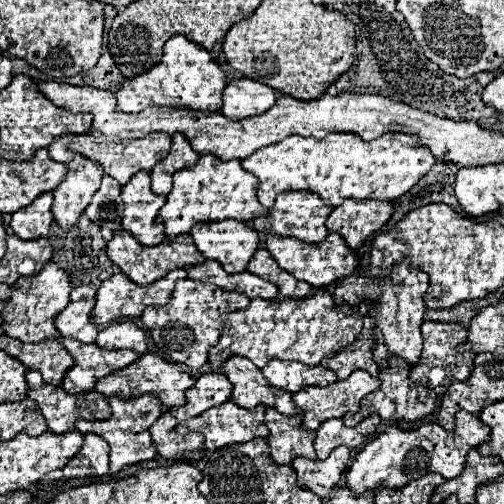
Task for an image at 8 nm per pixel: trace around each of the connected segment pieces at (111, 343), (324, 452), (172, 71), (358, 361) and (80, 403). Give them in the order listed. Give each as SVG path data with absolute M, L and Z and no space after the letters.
M128 320L114 322L98 334L96 344L106 350L130 348L138 354L144 354L146 352L146 334L134 322L128 322Z
M378 414L368 416L366 420L362 420L362 424L354 426L354 428L346 428L344 422L342 422L342 418L326 420L326 424L322 424L322 428L318 428L316 440L314 440L314 448L316 448L318 460L326 460L328 454L334 448L338 448L338 446L358 448L370 436L374 436L378 432L378 428L380 428Z
M172 36L162 54L162 62L150 68L150 72L144 72L142 76L136 76L134 80L126 80L124 86L116 92L118 110L126 114L142 112L148 106L170 106L170 108L188 108L188 110L200 110L200 112L218 112L222 108L222 90L226 88L226 76L220 70L218 62L204 50L198 48L198 44L186 40L186 36Z
M369 315L365 317L364 334L356 338L354 344L346 346L338 356L330 356L322 360L322 366L332 370L338 378L348 378L354 370L368 370L370 376L378 376L378 366L372 358L374 352L374 322Z
M44 384L38 390L30 390L28 396L40 406L48 428L54 434L76 430L78 420L106 420L110 418L110 406L106 396L98 392L70 396L62 386Z

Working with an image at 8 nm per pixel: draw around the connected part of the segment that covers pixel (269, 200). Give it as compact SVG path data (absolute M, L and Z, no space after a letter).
M330 134L322 140L288 136L282 142L276 142L276 144L256 150L252 156L242 160L242 168L252 172L258 178L256 194L258 194L258 200L266 208L274 206L274 200L280 192L290 192L290 190L314 192L332 208L340 206L342 200L346 200L346 198L352 198L352 200L374 198L374 200L394 202L396 198L406 194L436 162L430 156L428 148L418 148L416 142L418 140L414 140L414 136L404 136L404 134L386 134L386 136L372 140L372 142L364 142L364 140L360 140L360 136L354 136L354 134Z

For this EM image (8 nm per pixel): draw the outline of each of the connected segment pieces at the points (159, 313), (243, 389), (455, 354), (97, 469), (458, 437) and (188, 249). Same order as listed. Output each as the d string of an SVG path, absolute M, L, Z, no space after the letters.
M186 278L176 282L176 288L166 306L150 306L142 312L142 324L148 328L156 348L170 362L202 368L208 362L208 350L218 342L218 336L222 332L220 316L234 310L246 310L247 303L249 304L249 300L245 295L222 292L210 282L194 282Z
M234 356L232 360L226 360L224 374L228 376L228 380L234 386L232 402L236 402L238 406L242 406L246 410L254 410L256 406L262 404L262 406L276 408L278 412L282 412L286 416L294 416L294 414L302 412L294 404L292 394L270 386L268 380L262 376L262 372L258 368L254 368L254 364L246 358Z
M424 322L422 324L424 336L424 350L420 362L410 370L410 376L416 384L424 384L438 394L442 394L450 382L464 382L472 368L474 368L474 354L472 352L458 352L458 346L468 340L468 330L460 324L442 324L442 322Z
M86 434L82 450L70 460L70 480L78 476L104 476L108 474L110 446L96 434Z
M458 412L456 428L452 432L434 422L422 424L416 430L400 430L396 426L390 426L356 454L352 466L346 472L344 484L354 496L362 496L366 490L376 490L380 486L390 490L402 488L428 472L438 472L444 478L456 478L464 470L468 452L484 444L488 438L490 428L486 428L486 424L482 424L478 416L470 416L470 412Z
M120 230L116 232L116 236L108 242L108 258L136 284L140 286L150 286L152 282L160 280L162 276L166 276L168 272L176 270L176 268L188 268L188 266L196 266L196 264L202 264L206 258L194 248L194 242L192 242L192 236L186 234L186 236L178 236L174 238L172 242L170 240L164 240L162 244L150 248L150 252L144 252L146 248L138 244L138 240L134 240L126 230Z

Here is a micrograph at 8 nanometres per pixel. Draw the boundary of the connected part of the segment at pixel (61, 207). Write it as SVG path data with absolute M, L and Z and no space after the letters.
M62 136L58 140L54 140L54 144L48 148L48 154L54 162L62 162L66 164L68 168L68 174L66 174L66 180L54 190L54 204L52 204L52 216L54 216L54 222L64 228L64 230L72 230L76 228L78 220L80 220L80 214L86 210L86 206L92 202L92 196L96 194L96 190L100 188L100 180L104 176L102 168L98 168L92 160L86 160L84 156L78 156L76 152L70 152L66 148L66 144L72 140L74 136Z

